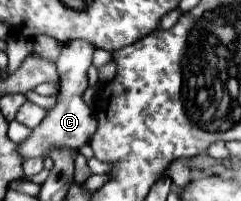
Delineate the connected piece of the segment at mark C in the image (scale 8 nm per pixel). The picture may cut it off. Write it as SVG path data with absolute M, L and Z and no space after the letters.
M69 41L63 45L63 51L61 51L59 59L55 61L55 67L61 77L57 105L47 113L45 121L39 123L37 129L33 129L31 137L19 145L19 153L25 159L45 157L49 147L55 147L55 145L69 145L71 149L79 149L81 145L85 145L93 137L93 133L97 129L97 119L95 119L93 109L83 101L83 93L87 89L87 69L91 67L93 51L95 49L85 41Z

